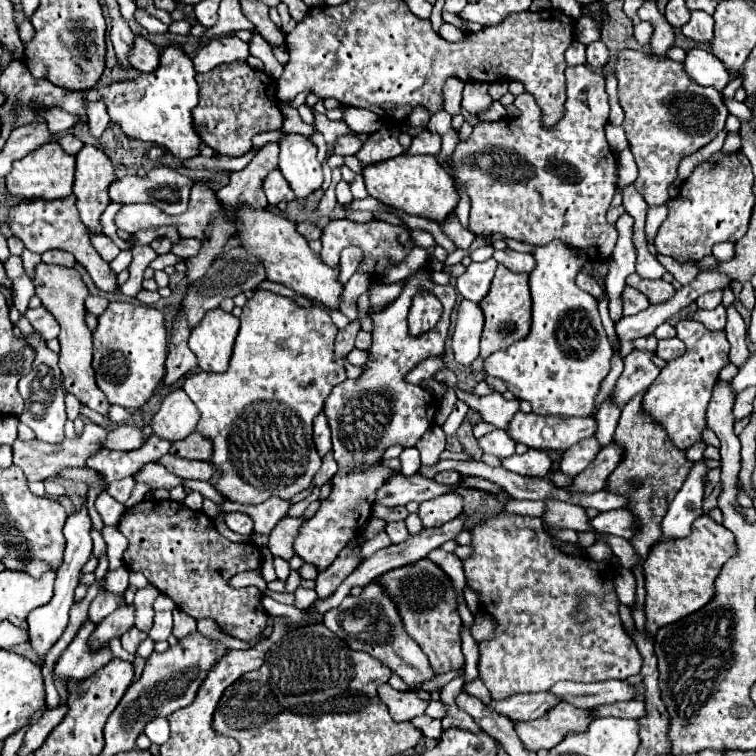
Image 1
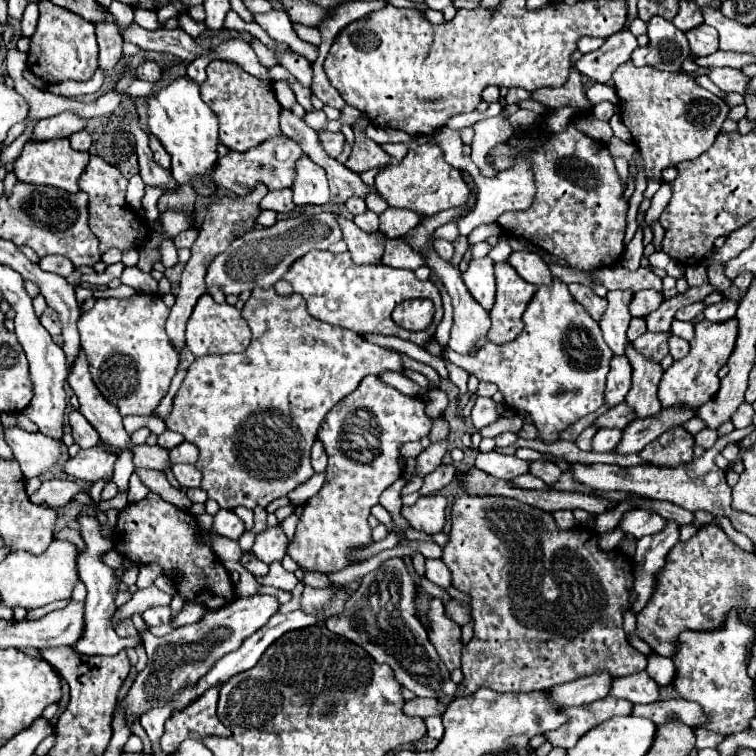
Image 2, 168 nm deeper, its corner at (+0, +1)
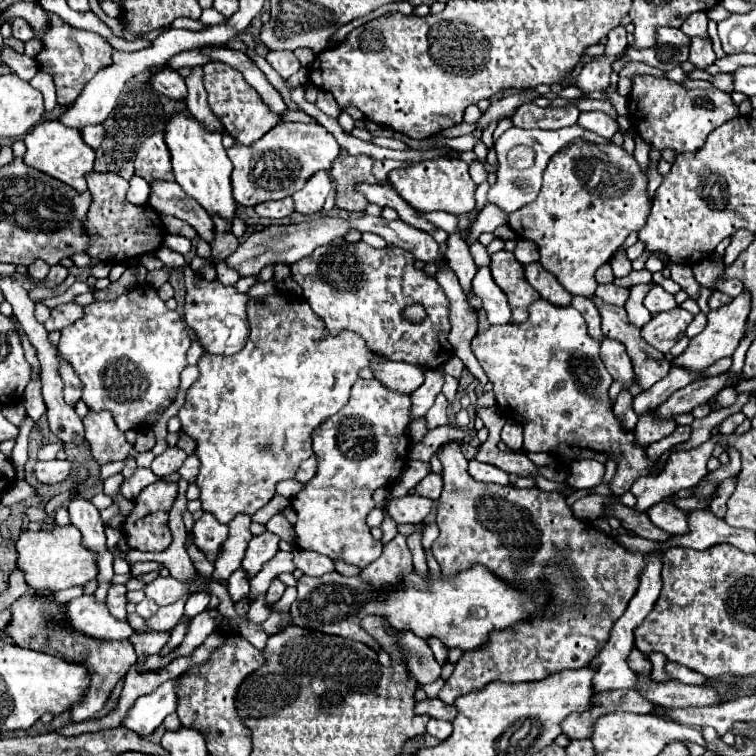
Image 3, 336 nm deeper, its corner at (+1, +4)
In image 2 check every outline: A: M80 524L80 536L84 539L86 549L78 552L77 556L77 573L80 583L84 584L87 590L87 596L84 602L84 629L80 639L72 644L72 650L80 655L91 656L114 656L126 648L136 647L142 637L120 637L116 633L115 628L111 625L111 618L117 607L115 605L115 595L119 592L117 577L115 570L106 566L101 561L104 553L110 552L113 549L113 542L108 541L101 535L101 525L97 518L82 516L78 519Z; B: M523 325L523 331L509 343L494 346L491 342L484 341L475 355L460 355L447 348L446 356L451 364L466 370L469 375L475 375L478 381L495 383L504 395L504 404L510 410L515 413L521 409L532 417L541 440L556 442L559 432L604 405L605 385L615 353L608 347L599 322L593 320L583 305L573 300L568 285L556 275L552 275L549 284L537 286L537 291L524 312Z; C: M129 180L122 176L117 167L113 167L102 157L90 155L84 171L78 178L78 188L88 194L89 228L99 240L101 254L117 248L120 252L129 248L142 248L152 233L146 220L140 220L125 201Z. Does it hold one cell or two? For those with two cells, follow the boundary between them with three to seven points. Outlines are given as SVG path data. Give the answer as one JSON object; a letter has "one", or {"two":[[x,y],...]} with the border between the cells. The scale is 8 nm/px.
{"A":"one","B":"one","C":"one"}

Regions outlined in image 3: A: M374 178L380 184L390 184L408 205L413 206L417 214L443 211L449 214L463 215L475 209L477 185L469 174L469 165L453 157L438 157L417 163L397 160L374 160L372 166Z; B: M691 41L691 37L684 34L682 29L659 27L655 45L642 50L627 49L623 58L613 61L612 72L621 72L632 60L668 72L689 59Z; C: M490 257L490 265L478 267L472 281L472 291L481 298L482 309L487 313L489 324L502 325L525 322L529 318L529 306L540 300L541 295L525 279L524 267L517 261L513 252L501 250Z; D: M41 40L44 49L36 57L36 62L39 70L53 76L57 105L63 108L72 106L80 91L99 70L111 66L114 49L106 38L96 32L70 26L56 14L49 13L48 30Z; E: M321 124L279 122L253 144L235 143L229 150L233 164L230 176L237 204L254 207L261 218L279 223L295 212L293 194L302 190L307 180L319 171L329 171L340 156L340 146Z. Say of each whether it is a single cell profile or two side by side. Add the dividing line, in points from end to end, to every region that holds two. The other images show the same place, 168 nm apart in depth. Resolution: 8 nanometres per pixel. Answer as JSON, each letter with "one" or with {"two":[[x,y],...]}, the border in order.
{"A":{"two":[[410,164],[406,167],[394,169],[387,176],[387,181]]},"B":"one","C":{"two":[[488,266],[492,280],[503,292],[510,306],[511,322]]},"D":"one","E":{"two":[[291,197],[262,201],[254,207]]}}

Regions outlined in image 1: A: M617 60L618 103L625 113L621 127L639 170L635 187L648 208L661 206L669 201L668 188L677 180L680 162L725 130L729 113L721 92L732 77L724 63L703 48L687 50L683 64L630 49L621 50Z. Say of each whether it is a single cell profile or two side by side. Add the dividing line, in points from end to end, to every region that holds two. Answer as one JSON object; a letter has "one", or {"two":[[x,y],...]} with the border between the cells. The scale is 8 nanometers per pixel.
{"A":{"two":[[683,64],[686,72],[698,83],[711,86],[720,92]]}}

